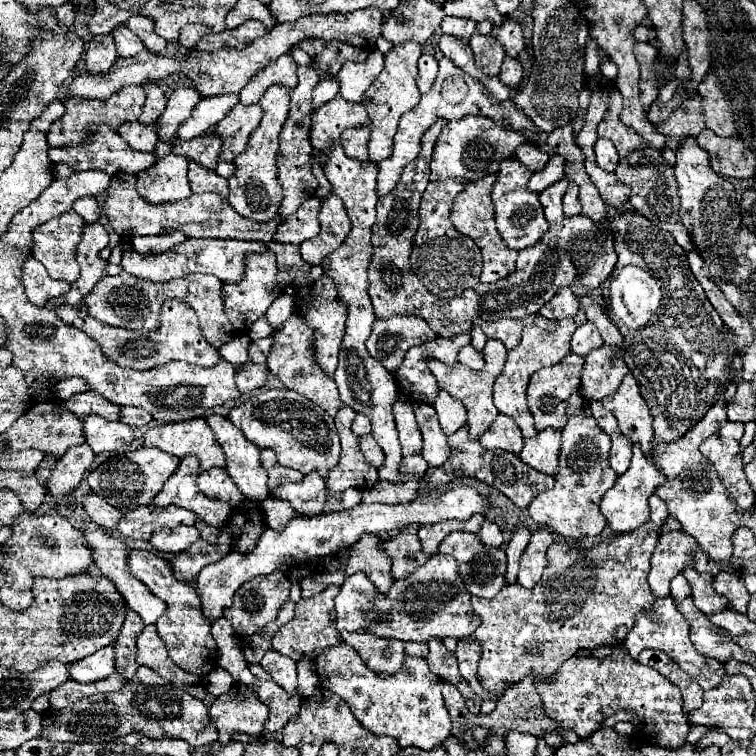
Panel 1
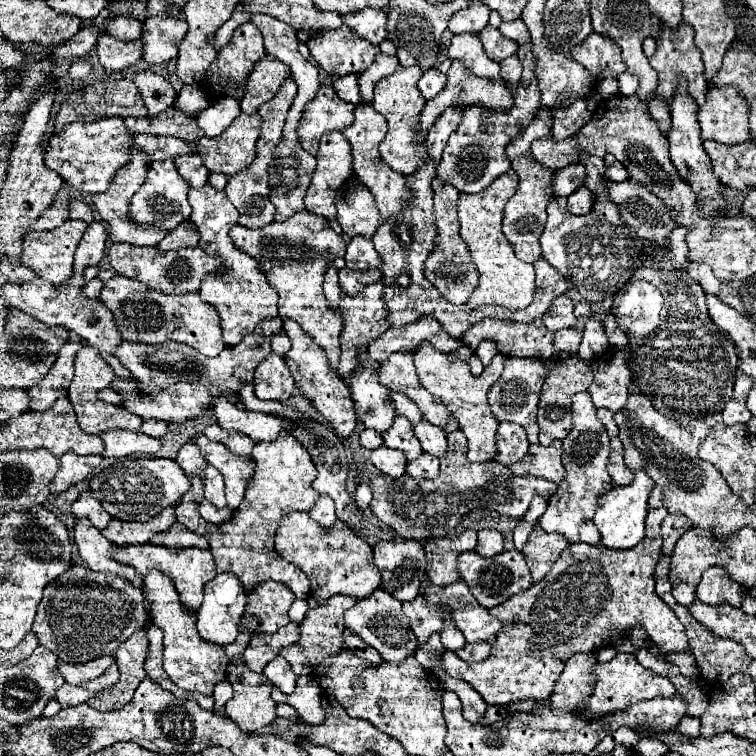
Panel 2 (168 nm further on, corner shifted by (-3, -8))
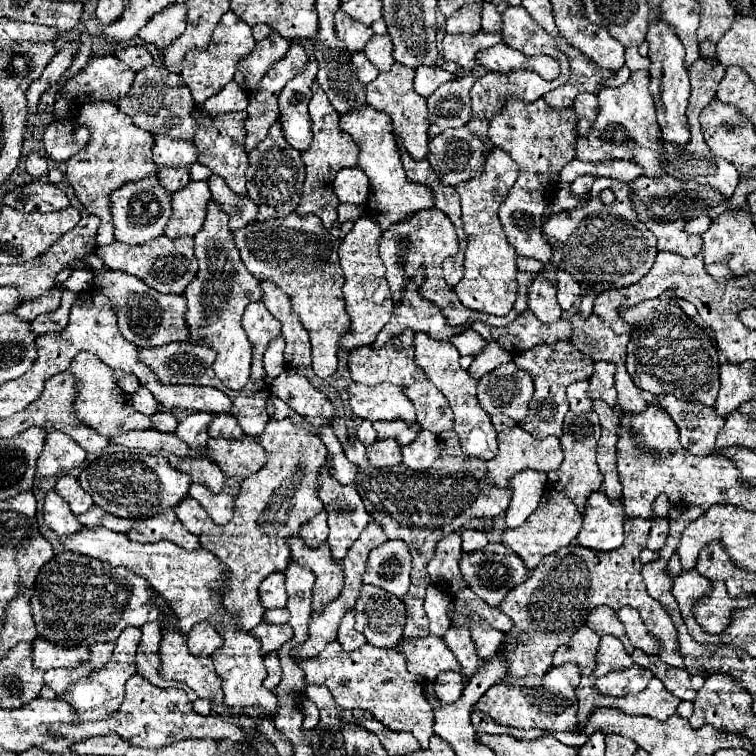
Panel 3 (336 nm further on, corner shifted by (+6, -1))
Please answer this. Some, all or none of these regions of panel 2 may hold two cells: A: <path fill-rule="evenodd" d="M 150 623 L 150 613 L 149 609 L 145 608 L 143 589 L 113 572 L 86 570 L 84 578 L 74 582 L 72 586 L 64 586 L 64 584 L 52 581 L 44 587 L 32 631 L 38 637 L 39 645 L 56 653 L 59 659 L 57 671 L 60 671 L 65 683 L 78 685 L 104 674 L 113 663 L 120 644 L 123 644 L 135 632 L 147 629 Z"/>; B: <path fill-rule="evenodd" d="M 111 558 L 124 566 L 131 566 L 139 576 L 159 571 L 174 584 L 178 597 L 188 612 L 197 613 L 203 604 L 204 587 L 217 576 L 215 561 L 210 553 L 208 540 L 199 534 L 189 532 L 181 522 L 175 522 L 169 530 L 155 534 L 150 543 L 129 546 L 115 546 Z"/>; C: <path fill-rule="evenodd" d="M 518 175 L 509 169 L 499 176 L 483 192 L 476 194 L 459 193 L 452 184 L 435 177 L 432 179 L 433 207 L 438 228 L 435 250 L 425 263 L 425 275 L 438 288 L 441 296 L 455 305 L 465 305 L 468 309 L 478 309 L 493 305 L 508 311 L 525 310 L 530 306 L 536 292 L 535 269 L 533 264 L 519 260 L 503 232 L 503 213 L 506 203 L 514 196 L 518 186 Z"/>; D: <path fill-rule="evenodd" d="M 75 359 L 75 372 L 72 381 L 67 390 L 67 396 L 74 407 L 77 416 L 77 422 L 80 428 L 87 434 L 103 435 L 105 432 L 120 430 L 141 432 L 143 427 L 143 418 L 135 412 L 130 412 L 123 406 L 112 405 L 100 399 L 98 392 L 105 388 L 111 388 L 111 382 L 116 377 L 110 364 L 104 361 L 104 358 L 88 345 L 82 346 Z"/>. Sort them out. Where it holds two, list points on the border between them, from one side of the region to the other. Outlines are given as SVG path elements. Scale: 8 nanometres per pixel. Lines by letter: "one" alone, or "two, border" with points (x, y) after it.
A: two, border (113, 656), (109, 654), (100, 655), (90, 661), (77, 663), (59, 661)
B: two, border (150, 543), (170, 548), (199, 547), (208, 550)
C: two, border (460, 193), (456, 205), (459, 236), (469, 249), (478, 277), (466, 305)
D: one

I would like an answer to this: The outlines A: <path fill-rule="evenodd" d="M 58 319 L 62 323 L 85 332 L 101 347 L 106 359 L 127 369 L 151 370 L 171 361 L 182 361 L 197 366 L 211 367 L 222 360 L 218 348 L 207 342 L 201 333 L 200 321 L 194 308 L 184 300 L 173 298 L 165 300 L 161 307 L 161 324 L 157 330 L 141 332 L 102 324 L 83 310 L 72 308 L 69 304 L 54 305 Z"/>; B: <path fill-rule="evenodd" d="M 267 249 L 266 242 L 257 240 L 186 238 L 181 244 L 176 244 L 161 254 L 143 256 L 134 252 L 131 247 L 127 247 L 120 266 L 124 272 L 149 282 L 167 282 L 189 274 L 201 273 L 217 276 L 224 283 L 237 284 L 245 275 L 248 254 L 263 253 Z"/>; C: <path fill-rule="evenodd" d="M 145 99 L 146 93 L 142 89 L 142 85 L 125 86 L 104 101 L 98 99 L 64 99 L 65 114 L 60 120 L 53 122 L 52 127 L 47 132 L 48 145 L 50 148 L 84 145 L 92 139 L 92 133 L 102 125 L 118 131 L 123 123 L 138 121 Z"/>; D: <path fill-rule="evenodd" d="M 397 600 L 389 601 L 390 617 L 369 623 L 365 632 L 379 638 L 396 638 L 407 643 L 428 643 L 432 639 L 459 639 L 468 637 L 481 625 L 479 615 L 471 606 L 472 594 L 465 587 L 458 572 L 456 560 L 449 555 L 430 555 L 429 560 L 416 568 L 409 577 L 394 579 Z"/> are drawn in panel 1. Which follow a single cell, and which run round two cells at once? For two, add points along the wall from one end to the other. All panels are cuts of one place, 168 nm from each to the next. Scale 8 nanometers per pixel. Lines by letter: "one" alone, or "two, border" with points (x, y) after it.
A: one
B: one
C: one
D: one

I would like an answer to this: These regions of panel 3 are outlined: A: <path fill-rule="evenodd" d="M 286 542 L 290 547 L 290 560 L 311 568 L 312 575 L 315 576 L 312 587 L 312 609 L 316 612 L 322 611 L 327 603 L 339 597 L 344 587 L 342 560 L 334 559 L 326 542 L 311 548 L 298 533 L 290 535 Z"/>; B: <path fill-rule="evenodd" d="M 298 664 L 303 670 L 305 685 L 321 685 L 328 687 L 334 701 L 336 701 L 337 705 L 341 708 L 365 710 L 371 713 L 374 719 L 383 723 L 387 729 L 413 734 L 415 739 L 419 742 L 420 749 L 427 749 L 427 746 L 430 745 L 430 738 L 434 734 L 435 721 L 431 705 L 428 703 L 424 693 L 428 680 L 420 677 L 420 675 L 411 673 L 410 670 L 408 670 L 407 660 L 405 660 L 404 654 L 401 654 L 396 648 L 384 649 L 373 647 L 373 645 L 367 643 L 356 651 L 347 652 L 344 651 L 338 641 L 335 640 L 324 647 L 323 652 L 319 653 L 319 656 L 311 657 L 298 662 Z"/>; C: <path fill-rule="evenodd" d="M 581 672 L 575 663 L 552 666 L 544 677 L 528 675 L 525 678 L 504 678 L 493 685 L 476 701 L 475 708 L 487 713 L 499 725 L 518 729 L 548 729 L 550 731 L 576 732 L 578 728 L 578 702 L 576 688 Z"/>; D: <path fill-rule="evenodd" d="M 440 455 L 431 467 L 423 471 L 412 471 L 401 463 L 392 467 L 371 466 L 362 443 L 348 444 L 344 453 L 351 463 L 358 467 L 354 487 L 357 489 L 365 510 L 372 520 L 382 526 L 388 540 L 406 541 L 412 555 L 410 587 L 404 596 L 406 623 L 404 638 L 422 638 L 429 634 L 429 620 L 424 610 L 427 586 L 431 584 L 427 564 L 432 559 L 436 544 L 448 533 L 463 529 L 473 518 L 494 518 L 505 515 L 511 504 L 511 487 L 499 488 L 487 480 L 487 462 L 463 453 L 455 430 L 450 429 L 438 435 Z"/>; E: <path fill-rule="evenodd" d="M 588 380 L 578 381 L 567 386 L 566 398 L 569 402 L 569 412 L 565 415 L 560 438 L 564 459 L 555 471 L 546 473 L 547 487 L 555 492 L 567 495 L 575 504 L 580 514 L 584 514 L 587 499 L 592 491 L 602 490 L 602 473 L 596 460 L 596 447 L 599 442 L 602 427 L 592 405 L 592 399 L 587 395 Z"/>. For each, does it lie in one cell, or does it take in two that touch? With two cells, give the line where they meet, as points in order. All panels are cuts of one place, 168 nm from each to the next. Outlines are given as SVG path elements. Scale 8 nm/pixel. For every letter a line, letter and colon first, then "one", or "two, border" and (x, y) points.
A: one
B: one
C: one
D: one
E: one

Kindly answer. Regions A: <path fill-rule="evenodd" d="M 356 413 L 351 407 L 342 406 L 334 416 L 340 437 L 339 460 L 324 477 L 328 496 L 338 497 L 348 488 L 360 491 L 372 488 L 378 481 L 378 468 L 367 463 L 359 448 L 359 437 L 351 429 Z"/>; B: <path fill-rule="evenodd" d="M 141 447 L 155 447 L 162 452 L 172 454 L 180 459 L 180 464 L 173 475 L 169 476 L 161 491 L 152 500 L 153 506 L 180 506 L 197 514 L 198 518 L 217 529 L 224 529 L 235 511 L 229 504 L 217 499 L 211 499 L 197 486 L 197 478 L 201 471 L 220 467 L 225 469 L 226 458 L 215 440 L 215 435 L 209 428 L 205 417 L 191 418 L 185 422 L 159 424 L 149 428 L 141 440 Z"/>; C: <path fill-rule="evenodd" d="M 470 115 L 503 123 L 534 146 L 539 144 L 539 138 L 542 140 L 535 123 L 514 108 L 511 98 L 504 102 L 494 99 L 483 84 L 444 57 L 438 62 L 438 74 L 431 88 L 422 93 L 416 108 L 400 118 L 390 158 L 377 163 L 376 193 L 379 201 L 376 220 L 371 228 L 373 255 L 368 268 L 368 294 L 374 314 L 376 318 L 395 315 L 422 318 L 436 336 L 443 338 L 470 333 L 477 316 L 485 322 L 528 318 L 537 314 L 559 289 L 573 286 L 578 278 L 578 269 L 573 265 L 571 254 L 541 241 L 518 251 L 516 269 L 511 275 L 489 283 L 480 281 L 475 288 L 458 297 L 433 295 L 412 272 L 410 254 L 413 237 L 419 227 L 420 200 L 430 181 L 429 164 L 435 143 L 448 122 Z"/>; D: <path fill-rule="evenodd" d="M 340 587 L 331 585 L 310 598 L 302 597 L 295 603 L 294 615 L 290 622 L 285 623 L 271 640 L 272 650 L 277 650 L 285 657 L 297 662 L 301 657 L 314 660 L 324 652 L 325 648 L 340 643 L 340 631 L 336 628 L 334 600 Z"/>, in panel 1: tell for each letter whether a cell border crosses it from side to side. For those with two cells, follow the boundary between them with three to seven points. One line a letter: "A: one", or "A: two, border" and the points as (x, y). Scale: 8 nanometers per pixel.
A: one
B: two, border (180, 459), (187, 455), (193, 455), (196, 458), (197, 466), (202, 470)
C: two, border (448, 121), (437, 119), (424, 132), (418, 154), (401, 170), (392, 189), (379, 198)
D: one

